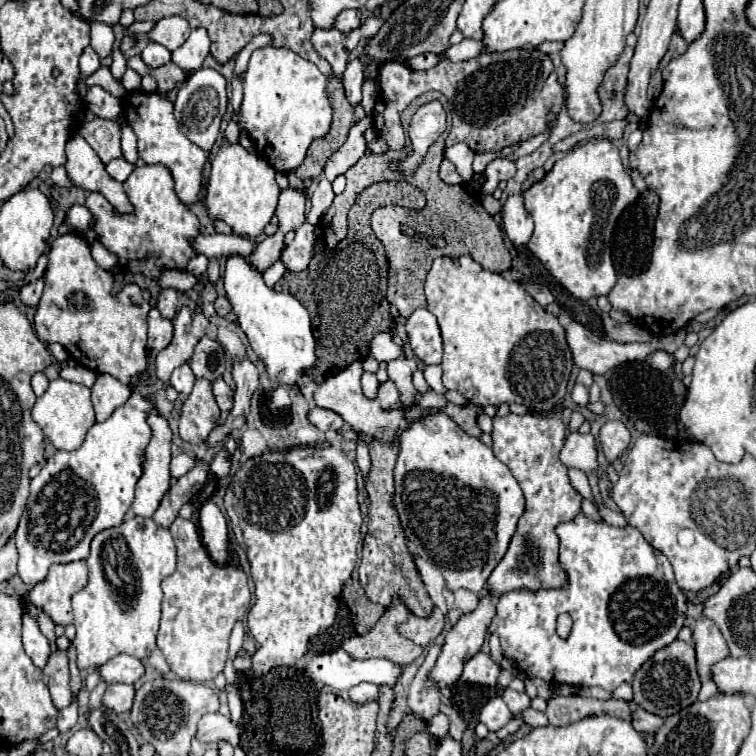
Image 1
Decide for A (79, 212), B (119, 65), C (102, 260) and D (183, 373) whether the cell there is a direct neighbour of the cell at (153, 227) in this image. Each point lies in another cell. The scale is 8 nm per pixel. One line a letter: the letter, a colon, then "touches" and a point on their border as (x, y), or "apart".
A: touches (91, 214)
B: apart
C: touches (110, 251)
D: apart

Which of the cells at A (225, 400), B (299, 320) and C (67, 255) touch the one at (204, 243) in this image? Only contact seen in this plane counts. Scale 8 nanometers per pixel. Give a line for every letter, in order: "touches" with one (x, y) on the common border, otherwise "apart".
A: apart
B: touches (238, 255)
C: apart

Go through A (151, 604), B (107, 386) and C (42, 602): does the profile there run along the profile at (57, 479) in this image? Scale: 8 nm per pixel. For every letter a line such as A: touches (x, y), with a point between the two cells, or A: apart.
A: touches (98, 533)
B: touches (116, 409)
C: touches (55, 564)

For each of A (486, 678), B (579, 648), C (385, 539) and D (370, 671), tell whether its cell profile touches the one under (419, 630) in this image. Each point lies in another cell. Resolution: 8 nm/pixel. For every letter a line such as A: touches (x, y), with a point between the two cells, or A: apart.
A: apart
B: apart
C: touches (418, 614)
D: apart

